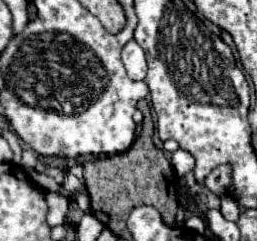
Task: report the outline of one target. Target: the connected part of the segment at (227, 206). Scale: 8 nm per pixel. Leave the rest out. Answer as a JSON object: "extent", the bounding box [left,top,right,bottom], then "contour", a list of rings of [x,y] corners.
{"extent":[221,196,239,222],"contour":[[[223,196],[221,198],[221,214],[223,214],[223,218],[227,218],[231,222],[237,222],[237,218],[239,218],[239,206],[235,204],[235,200],[231,196]]]}

